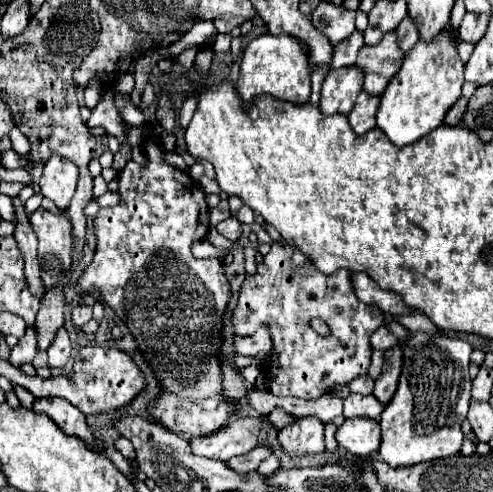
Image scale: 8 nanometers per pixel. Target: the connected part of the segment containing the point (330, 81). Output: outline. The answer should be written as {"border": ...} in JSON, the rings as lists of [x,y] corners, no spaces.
{"border":[[[357,66],[335,70],[331,68],[325,76],[319,110],[329,114],[349,114],[359,92],[363,90],[363,74],[357,72]]]}

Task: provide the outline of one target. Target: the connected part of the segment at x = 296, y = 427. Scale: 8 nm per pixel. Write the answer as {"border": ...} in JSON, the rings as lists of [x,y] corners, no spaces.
{"border":[[[315,416],[301,418],[277,434],[281,450],[289,458],[299,458],[307,454],[319,454],[325,450],[323,442],[323,422]]]}

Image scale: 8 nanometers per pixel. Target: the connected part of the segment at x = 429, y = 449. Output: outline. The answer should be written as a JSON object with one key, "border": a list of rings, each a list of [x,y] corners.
{"border":[[[413,332],[405,340],[403,370],[399,388],[393,400],[385,406],[381,426],[381,458],[397,466],[413,466],[427,460],[445,458],[461,450],[463,432],[461,422],[469,410],[471,378],[469,378],[469,354],[471,344],[443,332],[429,336],[425,332]]]}

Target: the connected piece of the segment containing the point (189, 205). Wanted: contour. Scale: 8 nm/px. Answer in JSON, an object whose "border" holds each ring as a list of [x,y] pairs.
{"border":[[[145,138],[143,140],[143,152],[147,156],[147,166],[131,166],[131,160],[127,162],[127,166],[119,172],[119,204],[113,206],[113,208],[101,208],[93,220],[93,228],[95,228],[95,236],[97,236],[97,250],[95,250],[95,256],[93,256],[93,262],[85,268],[85,274],[81,276],[79,280],[79,286],[83,290],[97,290],[101,294],[101,300],[113,308],[113,312],[119,312],[117,316],[127,324],[127,328],[131,330],[133,338],[137,340],[145,360],[149,362],[149,366],[155,370],[155,374],[159,376],[161,380],[161,386],[163,386],[163,394],[161,398],[149,406],[149,412],[151,416],[163,424],[167,430],[171,432],[177,432],[177,434],[185,434],[185,436],[207,436],[207,434],[213,434],[217,432],[221,426],[227,424],[227,418],[231,414],[231,404],[225,402],[221,398],[221,366],[219,366],[219,360],[217,360],[217,350],[221,346],[221,322],[223,322],[223,310],[227,306],[227,300],[229,300],[229,282],[225,278],[225,272],[223,272],[223,264],[217,260],[217,258],[195,258],[191,254],[191,244],[203,236],[207,236],[207,230],[209,230],[209,206],[207,206],[207,200],[205,200],[205,192],[203,190],[195,190],[197,188],[197,182],[189,178],[189,174],[181,174],[181,170],[169,166],[163,158],[165,150],[163,148],[153,148],[157,146],[153,138]]]}

